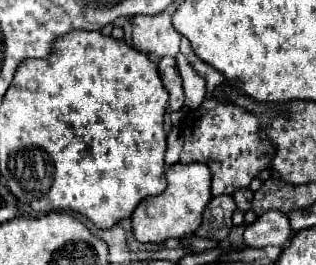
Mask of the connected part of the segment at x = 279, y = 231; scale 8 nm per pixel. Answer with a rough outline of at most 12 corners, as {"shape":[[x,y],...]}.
{"shape":[[270,209],[244,231],[248,247],[284,245],[294,235],[288,215]]}

